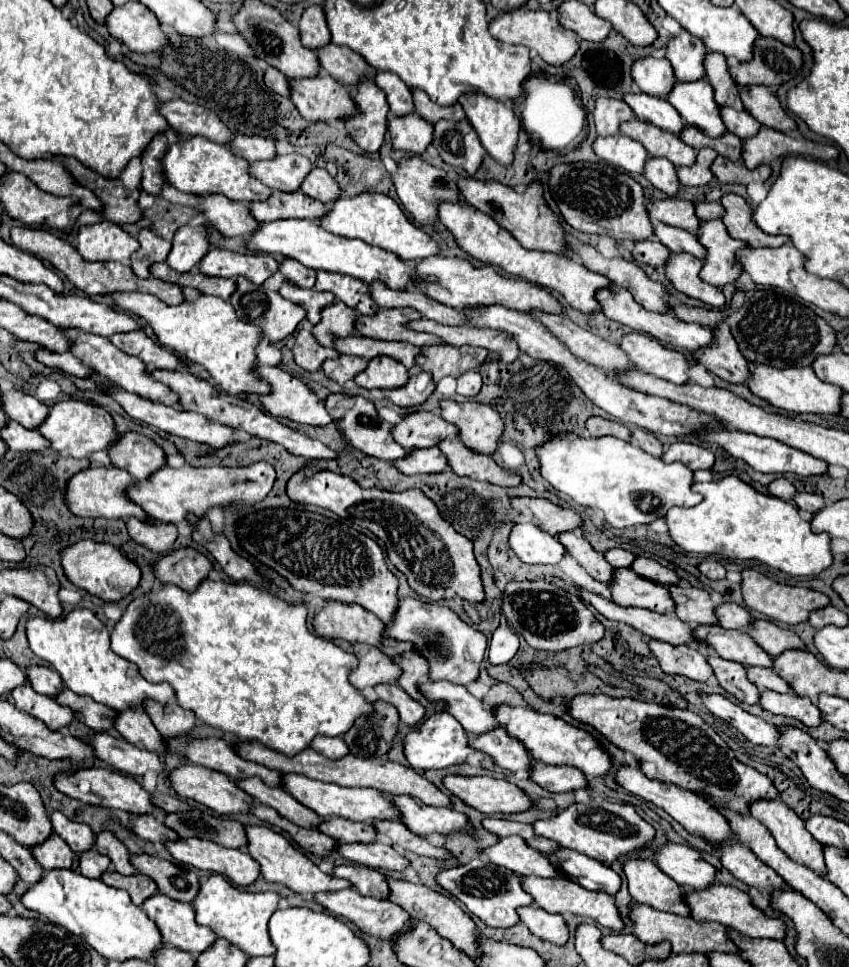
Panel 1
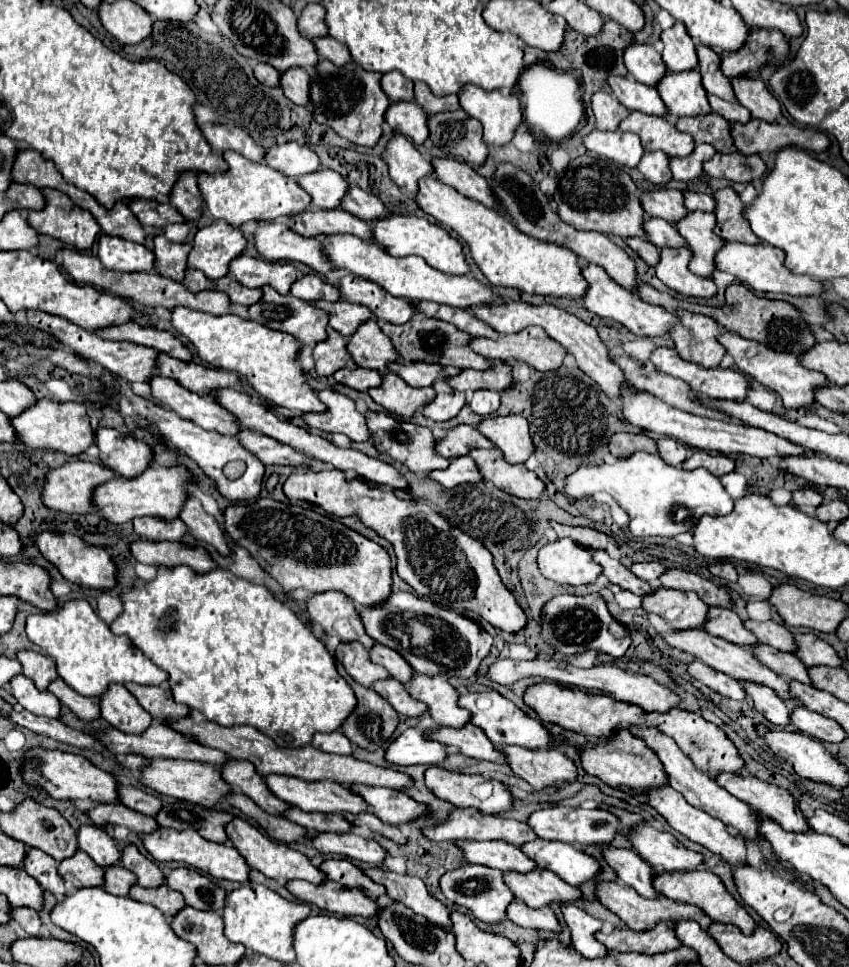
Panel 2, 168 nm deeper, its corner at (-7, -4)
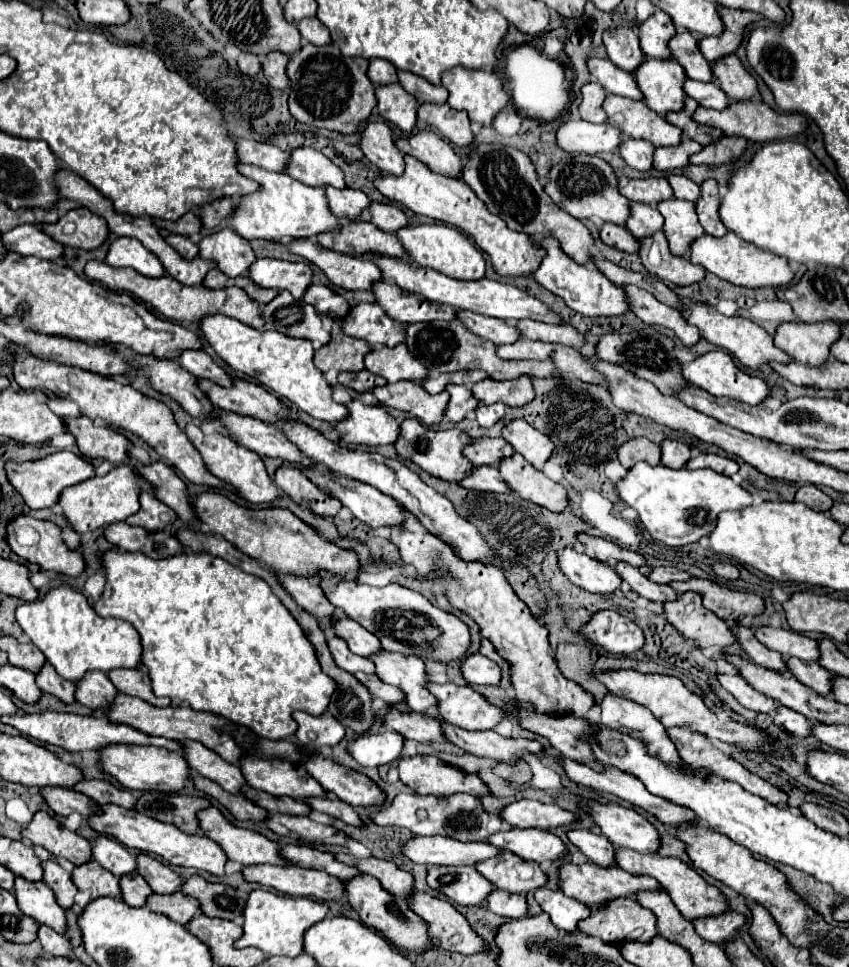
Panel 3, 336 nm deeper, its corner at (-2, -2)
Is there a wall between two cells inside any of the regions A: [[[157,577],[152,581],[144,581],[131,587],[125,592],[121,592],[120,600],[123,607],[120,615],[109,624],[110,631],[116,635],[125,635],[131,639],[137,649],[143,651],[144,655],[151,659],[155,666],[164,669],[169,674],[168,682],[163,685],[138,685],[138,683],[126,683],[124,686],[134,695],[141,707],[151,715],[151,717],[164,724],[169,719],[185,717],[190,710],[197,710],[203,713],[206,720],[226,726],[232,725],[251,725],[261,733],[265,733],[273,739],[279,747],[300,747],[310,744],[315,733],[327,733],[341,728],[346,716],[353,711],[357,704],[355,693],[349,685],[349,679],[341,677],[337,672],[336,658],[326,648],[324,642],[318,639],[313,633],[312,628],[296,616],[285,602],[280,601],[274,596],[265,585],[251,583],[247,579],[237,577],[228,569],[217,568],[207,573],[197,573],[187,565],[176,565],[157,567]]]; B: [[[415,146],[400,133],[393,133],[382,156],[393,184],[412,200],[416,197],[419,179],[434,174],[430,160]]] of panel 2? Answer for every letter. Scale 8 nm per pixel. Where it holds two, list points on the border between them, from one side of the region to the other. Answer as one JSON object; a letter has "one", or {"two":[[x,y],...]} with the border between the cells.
{"A":{"two":[[168,682],[169,693],[172,698],[191,709]]},"B":"one"}

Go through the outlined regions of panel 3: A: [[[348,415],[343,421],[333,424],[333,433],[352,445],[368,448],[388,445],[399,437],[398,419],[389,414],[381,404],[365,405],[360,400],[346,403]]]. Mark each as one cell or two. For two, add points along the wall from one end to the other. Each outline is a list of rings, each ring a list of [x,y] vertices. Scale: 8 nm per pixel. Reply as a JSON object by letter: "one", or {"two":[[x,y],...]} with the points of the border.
{"A":"one"}

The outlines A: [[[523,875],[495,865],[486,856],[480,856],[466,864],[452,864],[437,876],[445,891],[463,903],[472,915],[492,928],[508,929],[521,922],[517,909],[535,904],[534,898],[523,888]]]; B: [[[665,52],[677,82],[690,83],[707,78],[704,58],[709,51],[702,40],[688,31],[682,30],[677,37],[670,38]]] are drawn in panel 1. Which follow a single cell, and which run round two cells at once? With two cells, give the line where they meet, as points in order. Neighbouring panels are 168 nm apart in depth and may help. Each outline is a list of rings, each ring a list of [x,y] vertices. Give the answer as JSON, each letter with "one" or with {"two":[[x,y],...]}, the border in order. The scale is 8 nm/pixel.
{"A":"one","B":"one"}

